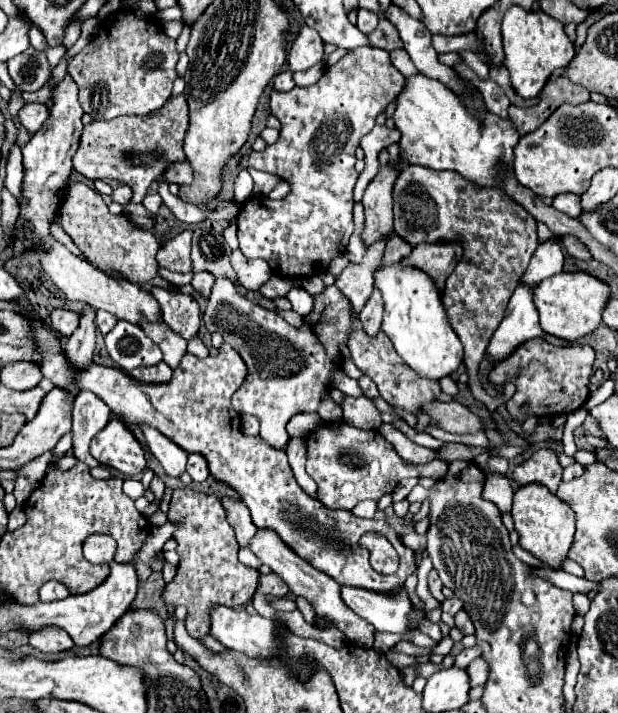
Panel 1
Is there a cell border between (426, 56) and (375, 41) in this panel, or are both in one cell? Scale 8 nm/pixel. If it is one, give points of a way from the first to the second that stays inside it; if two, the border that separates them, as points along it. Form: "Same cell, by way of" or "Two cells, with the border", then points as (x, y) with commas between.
Two cells, with the border (384, 15), (386, 16), (386, 19), (389, 19), (394, 24), (394, 27), (398, 30), (399, 36), (401, 37), (403, 43), (403, 48)

